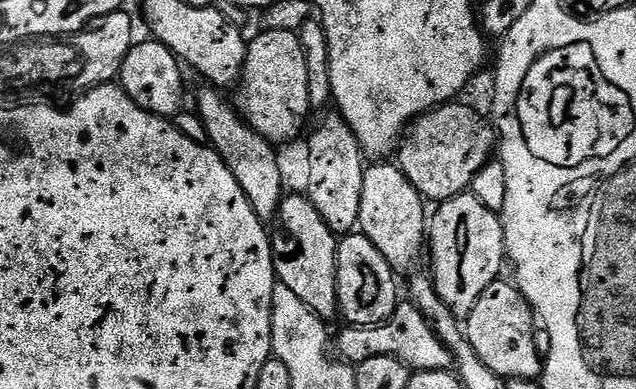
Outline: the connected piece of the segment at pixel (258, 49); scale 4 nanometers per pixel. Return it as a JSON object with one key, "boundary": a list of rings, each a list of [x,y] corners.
{"boundary":[[[280,30],[260,33],[246,47],[246,62],[236,82],[236,108],[265,141],[290,141],[302,128],[307,128],[306,116],[312,112],[308,99],[308,67],[304,67],[304,51],[300,47],[297,33]]]}

